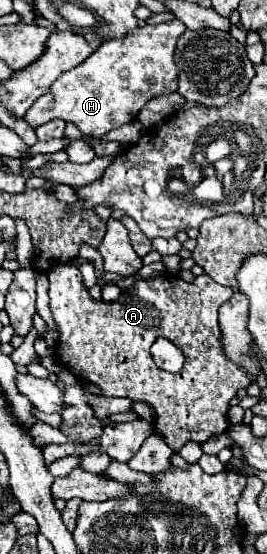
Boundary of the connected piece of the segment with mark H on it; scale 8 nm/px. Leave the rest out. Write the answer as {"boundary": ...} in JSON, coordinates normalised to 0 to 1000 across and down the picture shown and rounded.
{"boundary":[[[652,31],[629,42],[517,49],[487,56],[472,70],[390,74],[307,117],[232,132],[187,164],[120,186],[90,218],[120,233],[195,215],[270,218],[315,244],[345,244],[360,251],[397,236],[509,218],[524,197],[562,175],[659,164],[667,125],[644,103],[659,74],[689,56],[689,42]]]}

